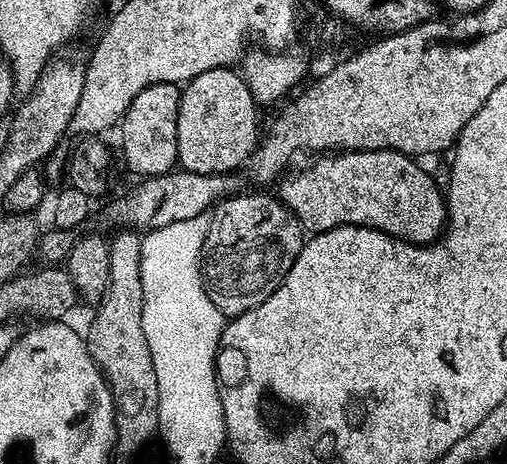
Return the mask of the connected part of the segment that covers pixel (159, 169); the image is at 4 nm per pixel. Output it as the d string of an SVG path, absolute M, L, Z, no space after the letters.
M157 84L148 86L132 98L125 116L120 121L122 128L122 152L126 155L126 164L138 175L138 178L159 176L171 171L178 164L178 151L176 150L176 122L178 121L178 103L180 88L176 84Z

